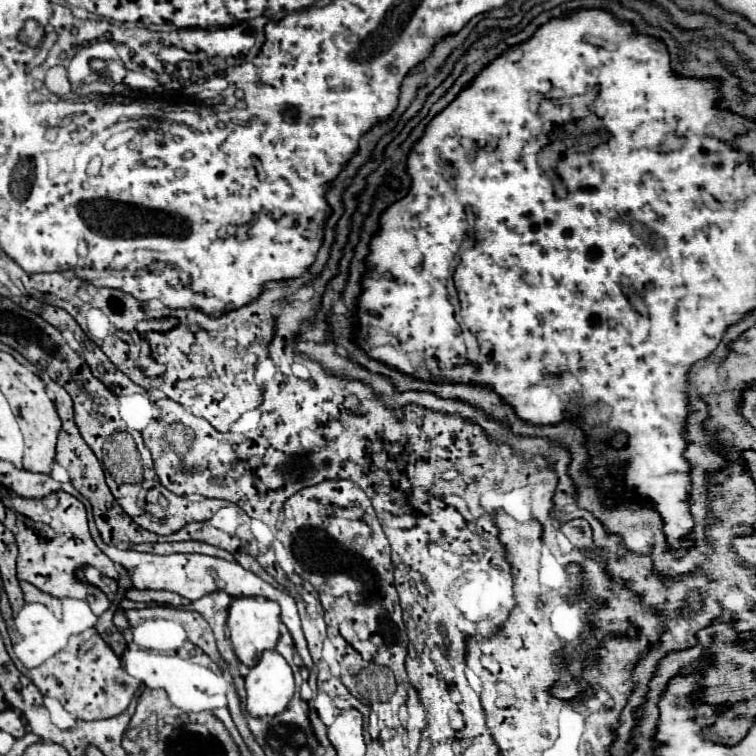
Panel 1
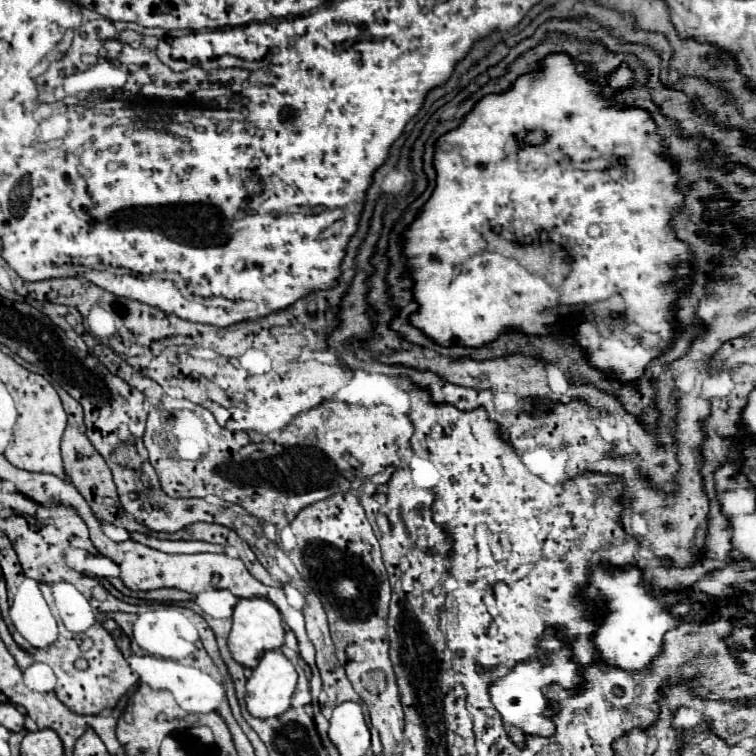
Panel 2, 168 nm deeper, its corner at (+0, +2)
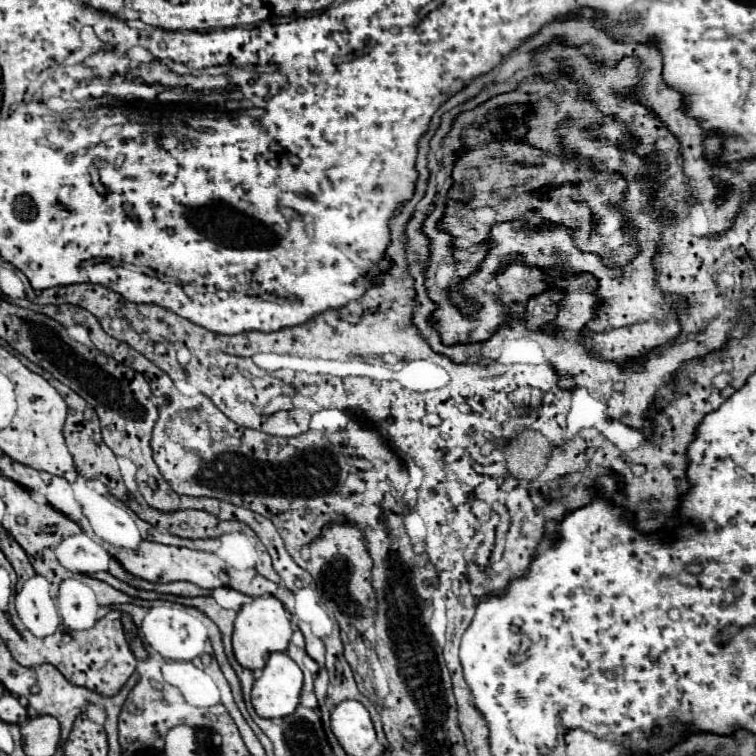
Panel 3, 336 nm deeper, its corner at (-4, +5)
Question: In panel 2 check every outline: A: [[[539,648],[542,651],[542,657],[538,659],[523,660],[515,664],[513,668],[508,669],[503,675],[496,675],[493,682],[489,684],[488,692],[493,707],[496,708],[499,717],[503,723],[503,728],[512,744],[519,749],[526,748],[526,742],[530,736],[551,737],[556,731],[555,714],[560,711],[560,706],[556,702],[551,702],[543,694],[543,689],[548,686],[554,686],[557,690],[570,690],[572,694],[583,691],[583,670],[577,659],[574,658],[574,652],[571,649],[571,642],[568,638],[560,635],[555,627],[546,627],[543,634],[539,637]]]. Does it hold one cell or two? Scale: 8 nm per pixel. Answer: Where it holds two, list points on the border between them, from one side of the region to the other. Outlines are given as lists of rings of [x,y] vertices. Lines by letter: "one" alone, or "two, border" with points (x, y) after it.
A: one

